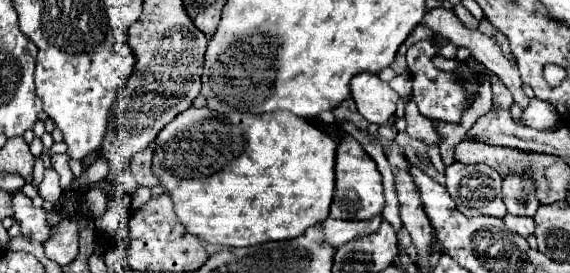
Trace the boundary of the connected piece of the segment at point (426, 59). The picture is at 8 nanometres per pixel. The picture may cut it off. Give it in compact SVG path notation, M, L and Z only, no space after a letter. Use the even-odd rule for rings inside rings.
M421 40L407 50L407 64L411 70L413 80L413 100L421 108L429 120L443 120L443 122L459 122L461 114L467 108L467 90L463 90L461 82L451 76L449 72L441 72L431 64L431 58L437 54L437 46L431 40Z

